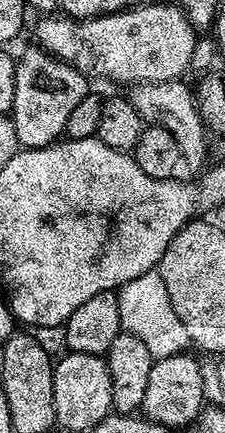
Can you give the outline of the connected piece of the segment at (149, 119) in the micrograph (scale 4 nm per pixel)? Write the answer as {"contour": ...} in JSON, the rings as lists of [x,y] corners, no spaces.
{"contour":[[[186,81],[173,82],[144,82],[130,87],[129,100],[133,108],[143,117],[149,126],[164,126],[177,140],[179,156],[184,167],[199,172],[204,169],[203,161],[207,158],[207,137],[209,131],[203,125],[203,118],[199,114],[199,104],[196,95],[186,86]]]}

